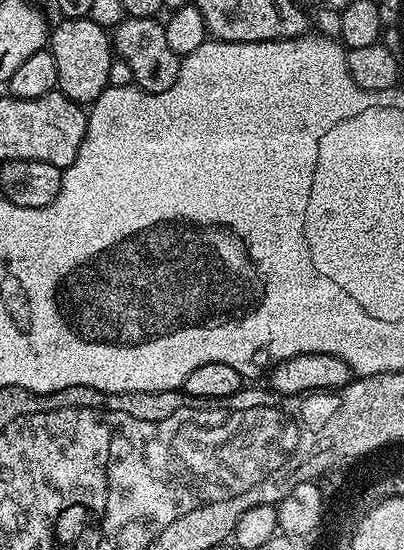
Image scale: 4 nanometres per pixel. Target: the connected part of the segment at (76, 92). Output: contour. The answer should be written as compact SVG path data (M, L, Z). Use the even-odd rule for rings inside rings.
M62 19L61 25L52 29L48 51L55 58L55 68L59 70L57 88L69 100L82 106L92 105L94 100L110 87L109 75L115 72L115 48L111 36L106 29L101 28L95 21Z

